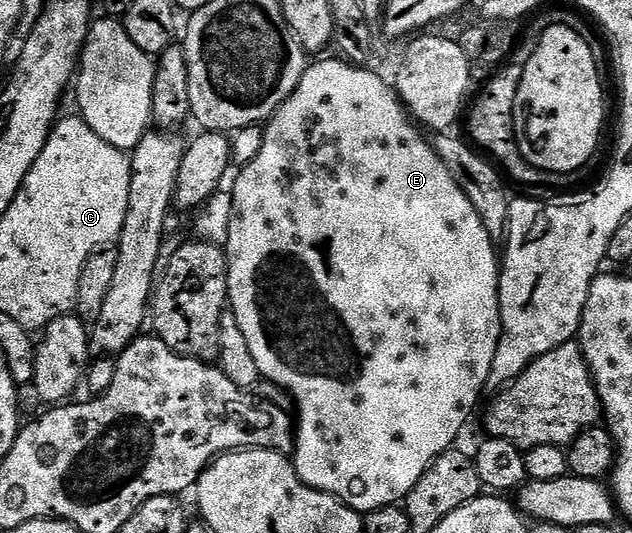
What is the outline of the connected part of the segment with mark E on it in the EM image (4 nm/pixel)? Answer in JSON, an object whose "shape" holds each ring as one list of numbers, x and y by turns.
{"shape":[[341,58,338,59,322,59,319,63,311,62,307,66,304,77,300,77,300,85,296,85,293,93,283,101,280,109,265,124,260,153,256,153,256,157,251,163,245,164,239,170,242,172,239,173,238,180,235,181,234,187,232,186,230,191,232,221,228,225,228,241,224,245,224,250,228,261,228,289,230,290,228,307,234,312,236,321,240,325,240,333,244,333,244,337,248,341,248,349,256,361,256,369,260,369,262,379,265,382,268,381,275,383,278,387,283,387,294,398,294,403,298,406,298,423,296,422,294,450,292,452,292,462,296,473,312,489,334,495,352,510,365,513,381,507,393,507,405,500,406,495,416,485,416,481,420,481,420,477,424,477,424,473,432,465,434,458,440,453,451,450,457,444,454,442,457,441,462,426,469,421,470,414,473,413,474,406,477,405,482,391,487,390,486,382,490,376,492,361,496,357,496,349,502,336,502,318,498,304,500,255,499,252,494,252,495,240,490,238,488,229,484,229,484,221,480,221,480,213,476,213,476,209,472,205,472,201,468,201,464,189,460,189,460,185,456,185,456,181,448,173,444,161,440,161,435,145,426,143,425,137,421,135,423,132,419,130,410,112,406,110,405,103,399,99,397,90,391,84,389,87,376,72,366,71,370,69,365,66,343,61]]}

